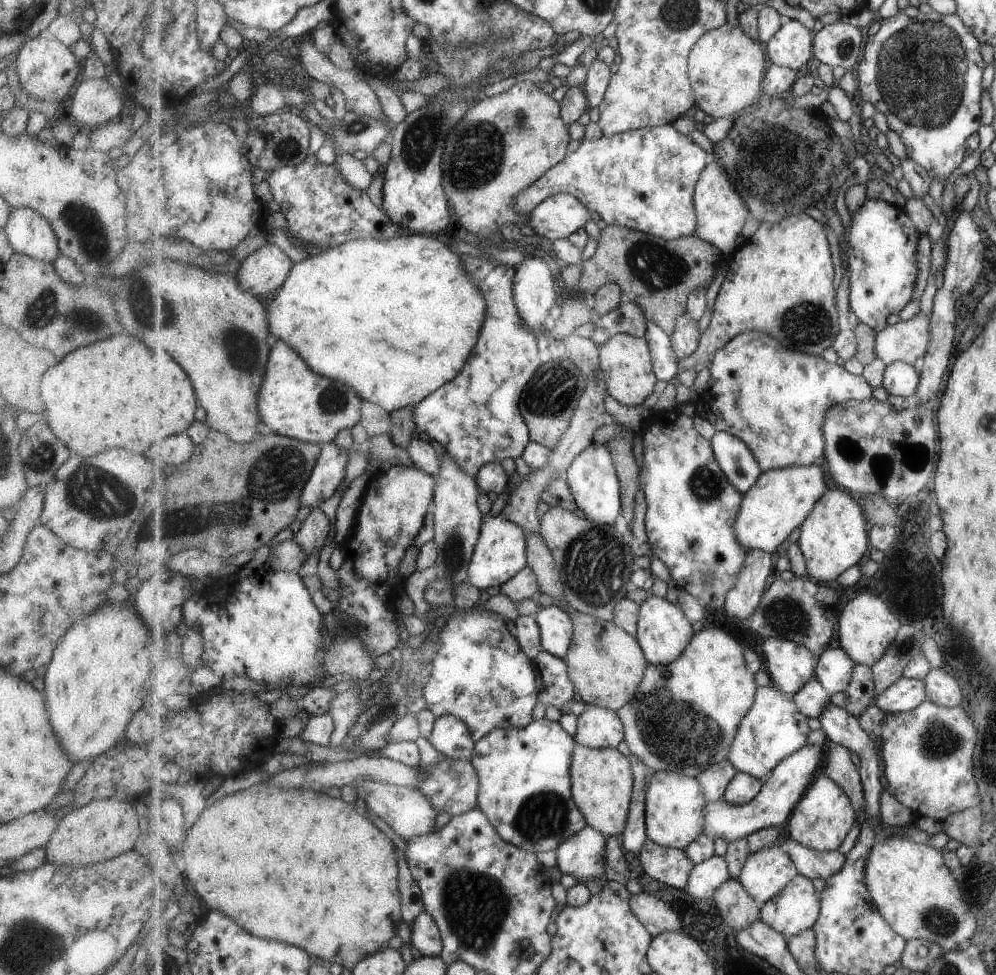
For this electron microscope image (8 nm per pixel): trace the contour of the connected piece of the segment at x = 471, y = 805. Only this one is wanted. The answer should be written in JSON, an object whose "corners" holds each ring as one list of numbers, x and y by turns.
{"corners":[[448,757,434,766,425,767,419,764,417,768,424,774,418,788,432,800,439,812,447,812,451,816,455,816,479,808,478,772,471,761]]}

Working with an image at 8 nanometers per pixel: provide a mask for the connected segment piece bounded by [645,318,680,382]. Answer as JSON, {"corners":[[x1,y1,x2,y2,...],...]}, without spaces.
{"corners":[[647,318,645,322,648,324,645,337,652,349,653,368,658,380,669,382,680,372,672,338,656,322]]}

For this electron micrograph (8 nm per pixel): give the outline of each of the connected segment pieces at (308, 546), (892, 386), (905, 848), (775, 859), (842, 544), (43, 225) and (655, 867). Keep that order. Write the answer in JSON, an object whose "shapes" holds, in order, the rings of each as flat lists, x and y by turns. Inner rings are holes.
{"shapes":[[[319,507,309,511,302,527,295,532,295,539,304,551,310,555,313,552,321,552,331,534,331,520,325,516,325,512]],[[897,361,885,366,883,386,890,394,904,396,911,401,919,385,920,374,915,365]],[[889,833,885,842,877,843,872,848,865,878,876,907,887,922,906,939,925,939,937,943,946,953,957,950,957,946,965,938,971,938,977,928,973,912,961,900,961,894,957,890,957,877,953,876,953,872,947,866,943,851,931,845,916,843,899,834]],[[777,844,752,853,739,880,761,905,771,901,799,875,796,862]],[[841,488,825,493,800,530,798,541,807,561,809,578,819,582,837,580,847,568,858,565,869,550,870,528,864,508,857,495]],[[30,208,10,209,4,233,14,252,29,258,52,264,60,253,49,223]],[[649,839,637,855,651,878,684,891,688,888,695,864,685,851,661,846]]]}

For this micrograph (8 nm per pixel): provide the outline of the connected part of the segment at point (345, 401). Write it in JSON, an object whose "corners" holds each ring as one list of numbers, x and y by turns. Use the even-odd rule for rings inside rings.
{"corners":[[281,339,273,348,260,398,258,407,264,430,269,426,270,432,322,446,335,440,339,430,353,428,360,422,365,401,353,387,313,372,309,364]]}

